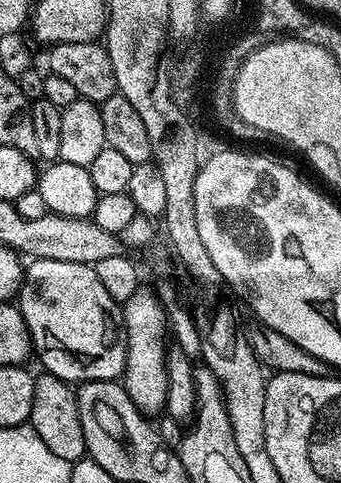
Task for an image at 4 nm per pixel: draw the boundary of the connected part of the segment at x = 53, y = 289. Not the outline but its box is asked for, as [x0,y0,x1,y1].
[16,259,126,384]

